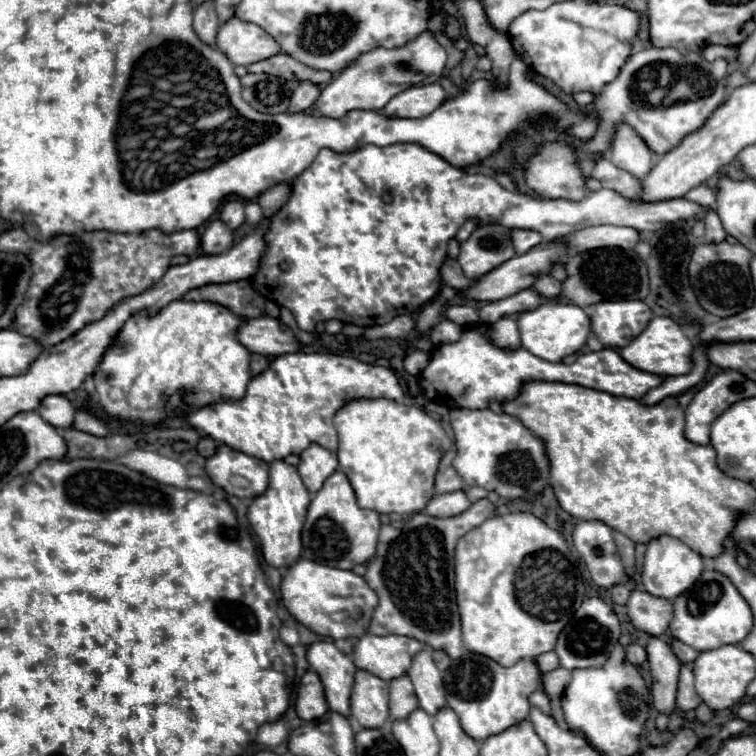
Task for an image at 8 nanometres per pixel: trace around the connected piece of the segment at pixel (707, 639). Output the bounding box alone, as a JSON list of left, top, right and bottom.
[669,570,753,652]

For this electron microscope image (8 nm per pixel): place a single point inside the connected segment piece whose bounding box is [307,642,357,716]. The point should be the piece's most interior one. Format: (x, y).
(336, 670)

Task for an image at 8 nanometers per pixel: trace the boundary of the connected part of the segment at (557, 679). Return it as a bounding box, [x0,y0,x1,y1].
[543,668,571,698]

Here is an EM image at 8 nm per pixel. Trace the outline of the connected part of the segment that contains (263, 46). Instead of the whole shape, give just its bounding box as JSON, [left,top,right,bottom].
[217,16,279,66]

